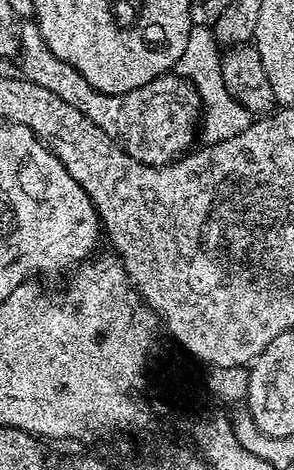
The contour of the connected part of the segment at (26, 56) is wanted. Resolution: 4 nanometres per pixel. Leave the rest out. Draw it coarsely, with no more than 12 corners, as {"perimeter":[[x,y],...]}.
{"perimeter":[[34,20],[25,79],[78,108],[127,154],[162,166],[191,149],[202,103],[169,72],[98,92]]}

